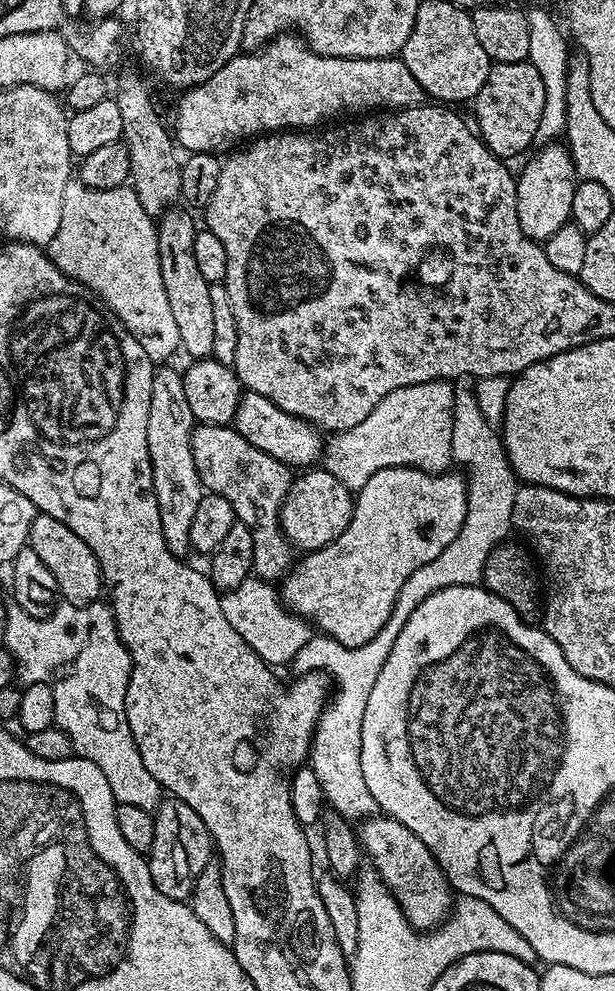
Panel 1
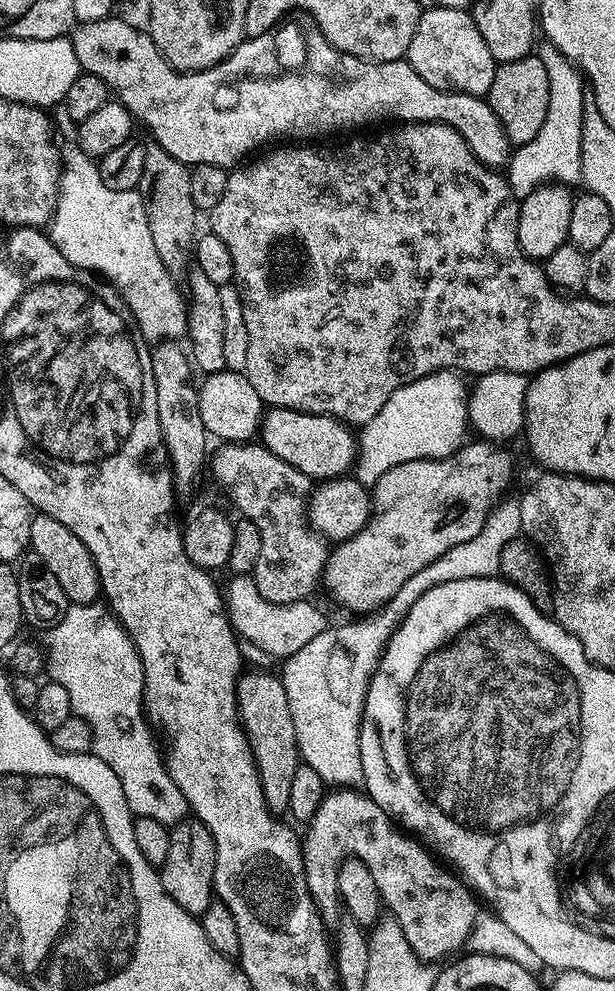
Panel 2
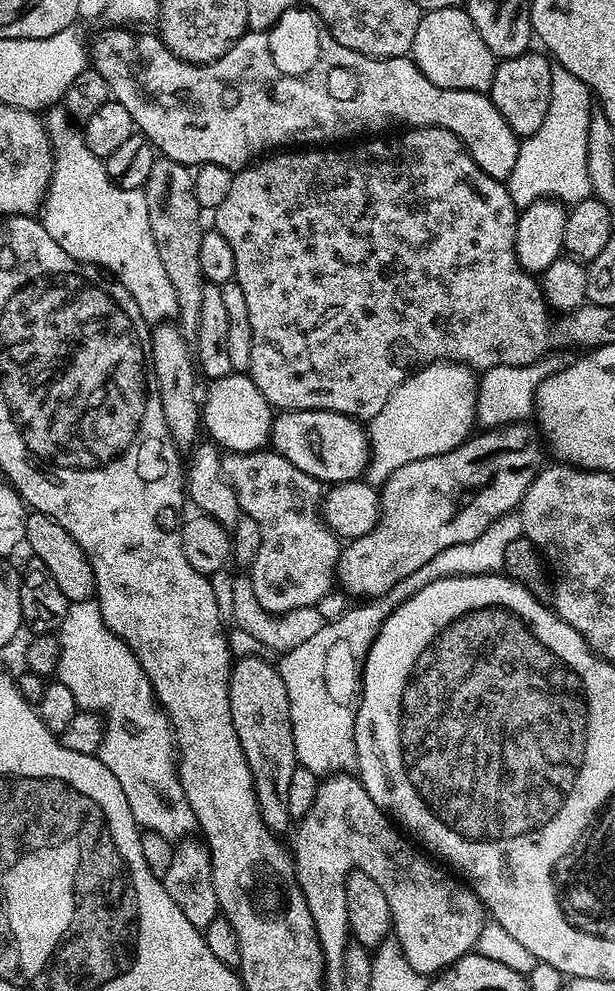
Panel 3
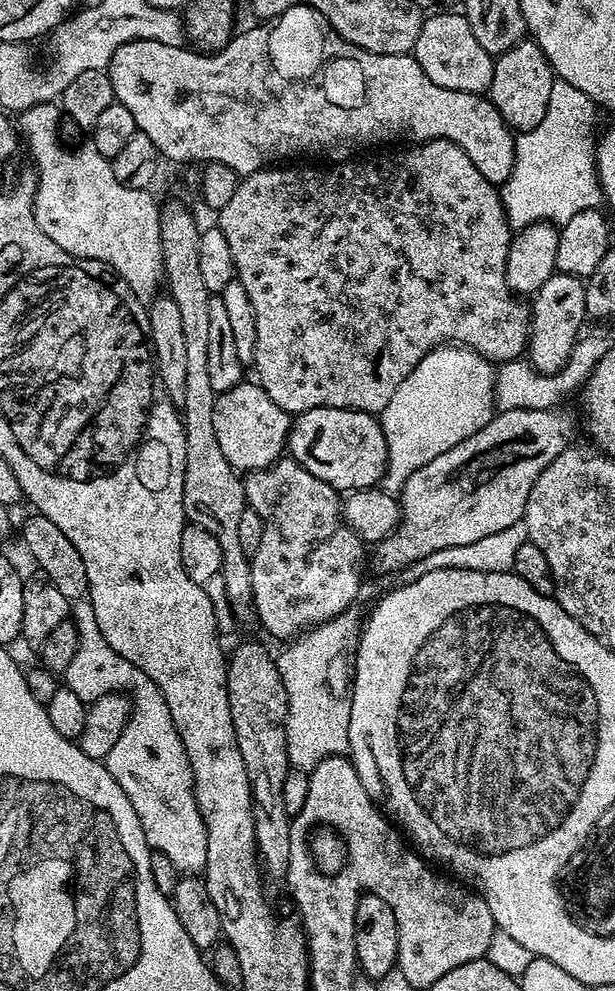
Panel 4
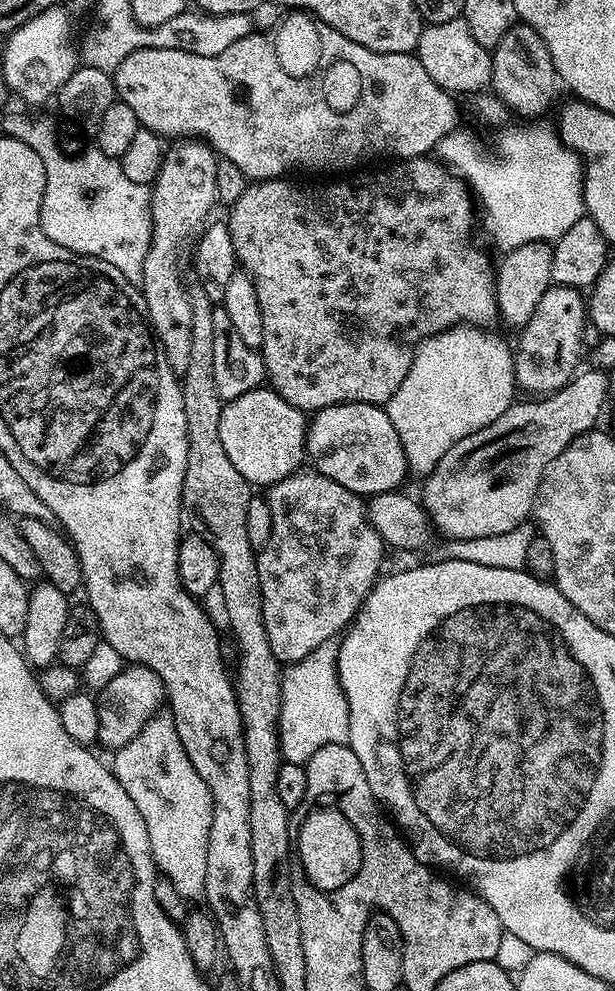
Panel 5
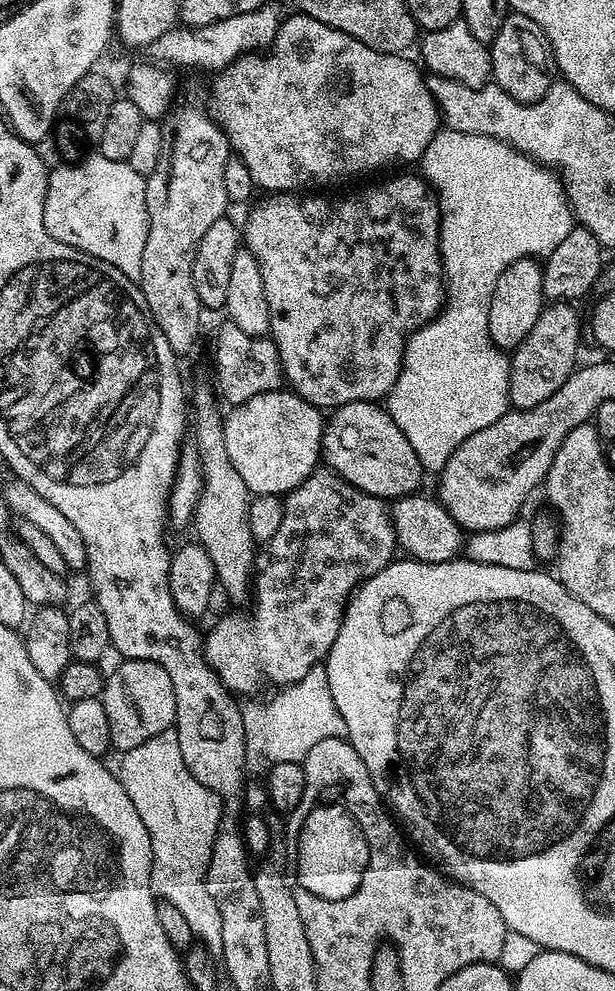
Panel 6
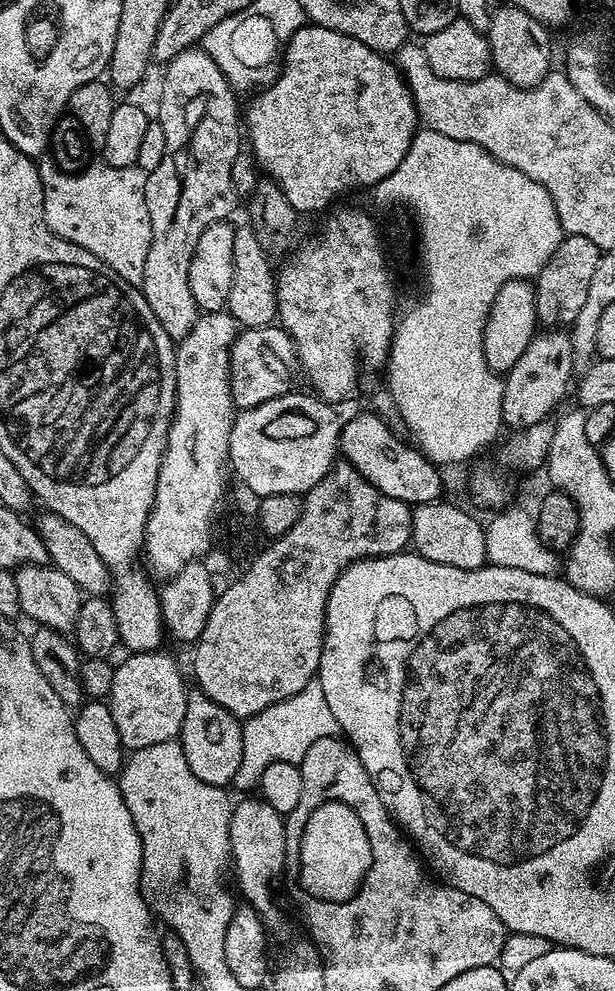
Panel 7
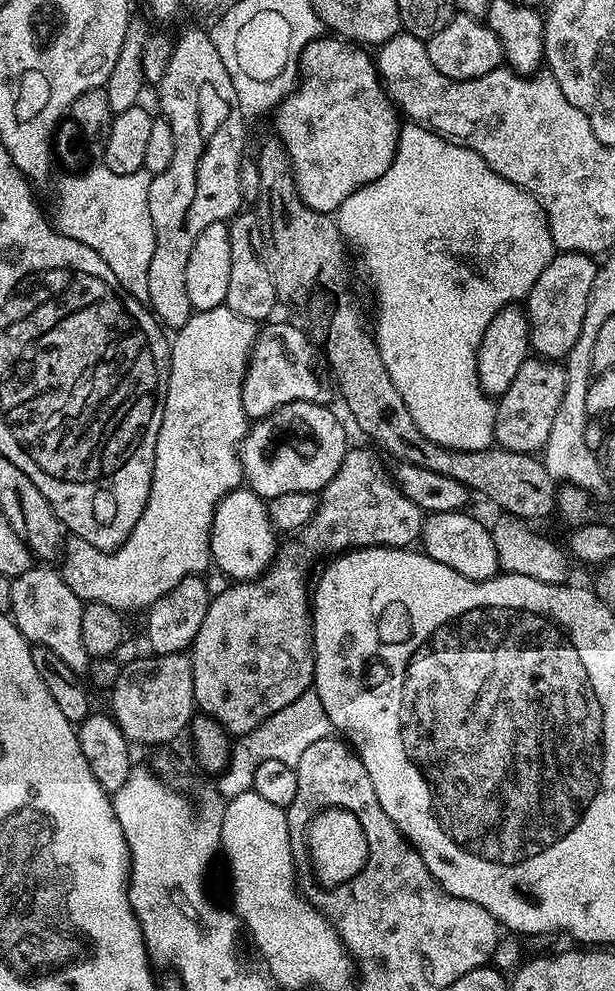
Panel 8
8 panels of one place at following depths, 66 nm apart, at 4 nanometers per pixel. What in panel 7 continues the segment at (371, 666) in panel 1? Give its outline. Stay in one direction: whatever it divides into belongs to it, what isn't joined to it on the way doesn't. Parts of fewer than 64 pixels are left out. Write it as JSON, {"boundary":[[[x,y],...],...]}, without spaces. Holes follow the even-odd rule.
{"boundary":[[[318,682],[310,683],[298,694],[286,698],[283,702],[274,702],[274,706],[266,706],[266,710],[249,716],[243,721],[242,762],[234,774],[232,784],[235,787],[255,789],[259,785],[262,770],[266,766],[270,766],[270,762],[277,760],[278,762],[300,764],[306,750],[310,750],[310,746],[314,746],[314,742],[318,742],[322,738],[336,736],[339,732],[340,727],[334,718],[334,713],[330,711],[330,706],[326,706],[326,694],[322,694],[322,686]]]}

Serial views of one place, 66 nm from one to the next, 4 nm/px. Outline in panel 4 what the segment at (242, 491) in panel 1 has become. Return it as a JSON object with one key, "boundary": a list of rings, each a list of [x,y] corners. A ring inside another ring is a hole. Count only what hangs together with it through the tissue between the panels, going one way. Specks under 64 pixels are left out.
{"boundary":[[[281,458],[275,460],[268,468],[257,468],[254,472],[249,472],[243,477],[244,481],[244,499],[247,507],[252,508],[262,518],[262,546],[251,553],[252,561],[252,581],[254,582],[254,602],[256,603],[256,614],[259,623],[264,623],[264,628],[272,636],[277,636],[283,642],[291,641],[301,634],[317,628],[319,624],[325,624],[330,618],[342,614],[347,608],[353,607],[357,603],[356,595],[360,592],[360,571],[364,568],[364,551],[366,545],[360,539],[358,533],[352,529],[349,524],[344,522],[344,513],[342,511],[342,496],[335,488],[331,488],[322,478],[314,478],[310,470],[306,470],[291,458]]]}

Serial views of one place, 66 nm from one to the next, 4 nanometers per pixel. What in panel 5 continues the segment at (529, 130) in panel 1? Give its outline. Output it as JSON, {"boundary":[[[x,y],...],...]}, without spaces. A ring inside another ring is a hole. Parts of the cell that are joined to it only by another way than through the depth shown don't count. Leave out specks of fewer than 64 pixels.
{"boundary":[[[523,22],[512,25],[511,30],[498,42],[498,46],[491,49],[492,53],[492,82],[491,91],[507,106],[509,113],[520,116],[540,116],[556,100],[556,88],[558,89],[558,77],[554,70],[554,62],[550,58],[550,50],[546,50],[546,42],[534,30]]]}

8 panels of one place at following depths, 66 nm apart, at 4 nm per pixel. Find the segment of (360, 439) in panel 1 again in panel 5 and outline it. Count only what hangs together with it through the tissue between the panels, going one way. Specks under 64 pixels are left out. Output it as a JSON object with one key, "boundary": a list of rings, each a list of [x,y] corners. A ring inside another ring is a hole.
{"boundary":[[[457,324],[423,340],[402,386],[388,399],[386,411],[398,430],[413,477],[429,476],[450,446],[478,434],[482,426],[490,426],[514,403],[512,395],[518,392],[518,385],[513,349],[490,332],[480,326]]]}

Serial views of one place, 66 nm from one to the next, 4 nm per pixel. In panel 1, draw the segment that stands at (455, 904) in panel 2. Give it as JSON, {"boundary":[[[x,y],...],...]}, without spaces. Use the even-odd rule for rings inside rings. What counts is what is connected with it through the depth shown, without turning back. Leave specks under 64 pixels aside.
{"boundary":[[[376,814],[365,820],[368,821],[361,828],[358,828],[359,843],[367,855],[368,852],[372,855],[373,861],[371,860],[371,863],[374,865],[376,871],[380,873],[380,878],[384,884],[392,889],[397,902],[400,903],[400,909],[404,911],[404,916],[418,930],[432,930],[443,924],[453,911],[454,900],[452,902],[453,893],[450,891],[448,878],[444,875],[444,870],[438,861],[436,861],[436,857],[432,855],[428,847],[405,824],[400,824],[398,821],[392,819],[391,816]]]}

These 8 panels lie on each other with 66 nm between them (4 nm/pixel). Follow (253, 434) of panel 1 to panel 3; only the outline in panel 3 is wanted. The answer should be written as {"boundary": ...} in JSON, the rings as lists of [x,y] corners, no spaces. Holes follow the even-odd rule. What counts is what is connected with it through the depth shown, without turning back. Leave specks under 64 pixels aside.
{"boundary":[[[326,410],[281,411],[272,422],[270,448],[324,486],[359,480],[368,470],[370,449],[365,425],[346,414]]]}

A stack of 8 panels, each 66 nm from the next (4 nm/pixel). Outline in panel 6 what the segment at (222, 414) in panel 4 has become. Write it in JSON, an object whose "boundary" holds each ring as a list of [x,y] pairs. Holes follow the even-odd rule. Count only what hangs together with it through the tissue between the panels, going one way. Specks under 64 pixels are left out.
{"boundary":[[[291,390],[258,394],[235,405],[224,416],[226,454],[234,462],[234,470],[246,482],[249,493],[283,497],[294,491],[322,460],[320,447],[324,437],[326,416]]]}

